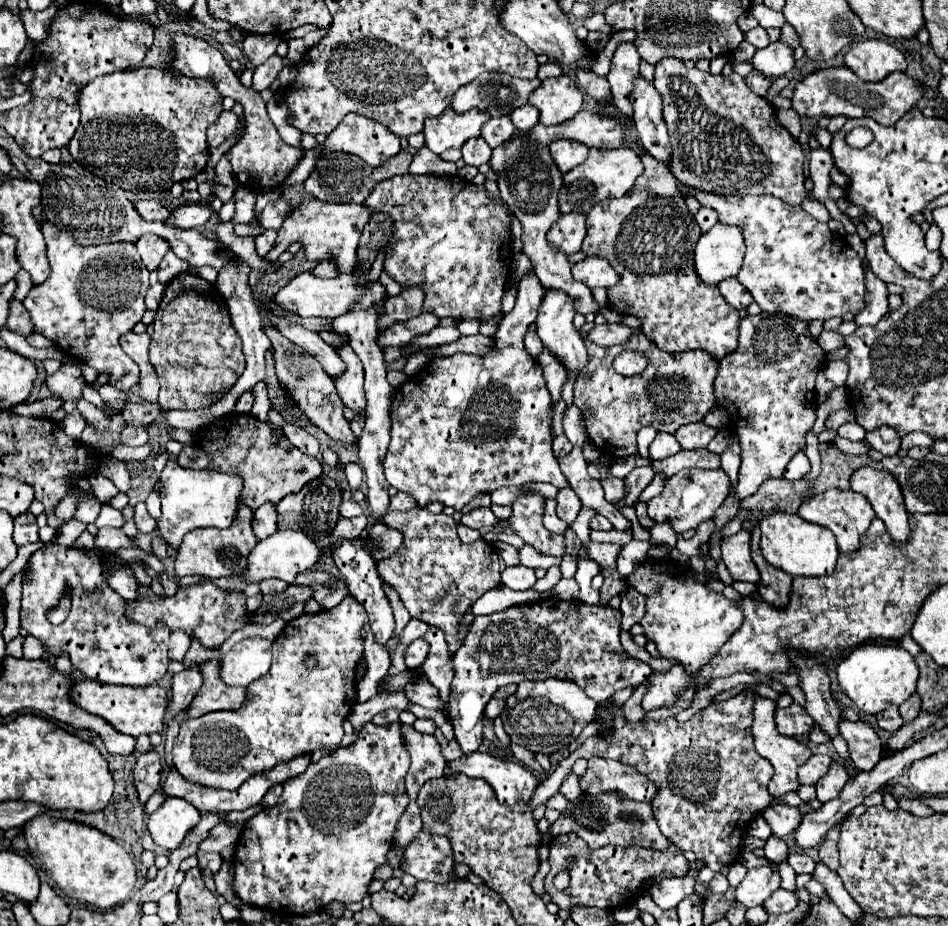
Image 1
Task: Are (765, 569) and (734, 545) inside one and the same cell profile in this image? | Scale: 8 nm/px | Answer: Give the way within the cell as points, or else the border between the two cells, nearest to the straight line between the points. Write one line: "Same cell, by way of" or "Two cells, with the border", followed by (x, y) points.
Two cells, with the border (751, 533), (750, 549), (752, 559), (753, 562), (757, 565), (760, 574), (760, 580), (759, 582), (757, 582), (757, 584)

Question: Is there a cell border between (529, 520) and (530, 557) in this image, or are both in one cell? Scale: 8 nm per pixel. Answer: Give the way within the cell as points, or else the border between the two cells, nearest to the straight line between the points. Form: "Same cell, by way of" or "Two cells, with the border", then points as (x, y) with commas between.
Two cells, with the border (525, 544), (529, 544), (529, 546), (532, 546), (533, 548), (535, 548), (535, 550), (538, 550), (539, 552), (546, 554), (547, 556), (562, 557)

